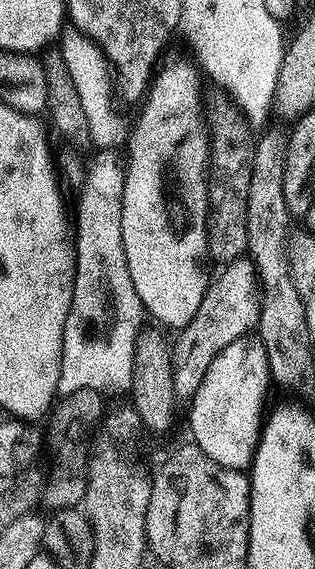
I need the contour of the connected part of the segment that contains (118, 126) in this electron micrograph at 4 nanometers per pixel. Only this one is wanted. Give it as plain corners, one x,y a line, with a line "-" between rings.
73,25
67,26
60,36
62,43
62,63
64,74
76,87
76,94
80,97
81,108
88,117
88,126
91,130
91,141
98,149
118,149
127,142
128,123
120,119
110,108
112,99
112,69
106,62
105,56
81,31

